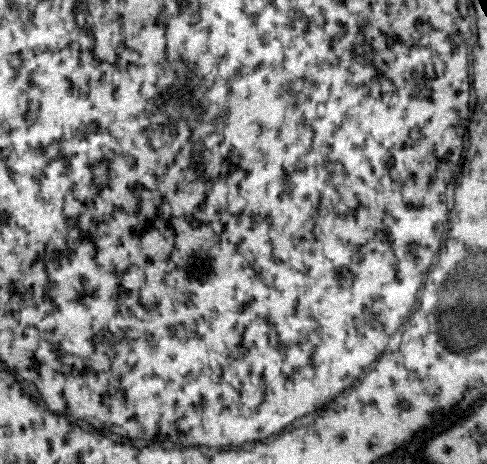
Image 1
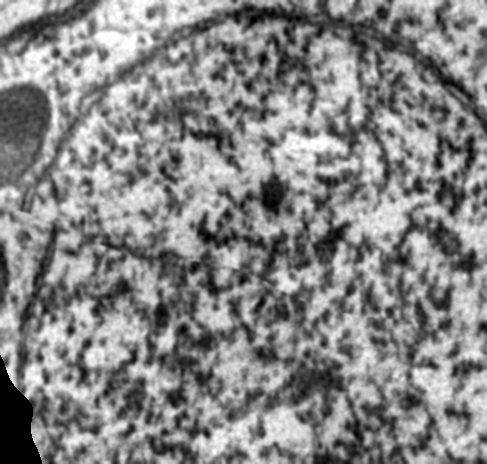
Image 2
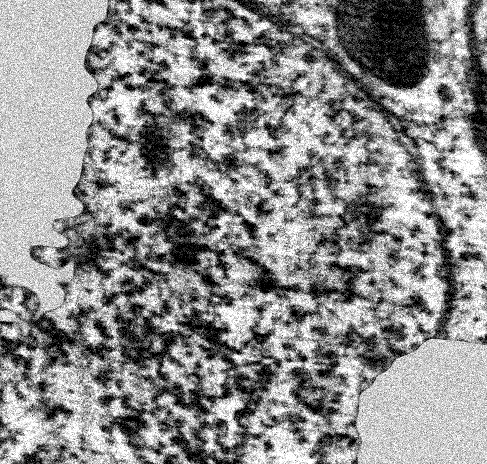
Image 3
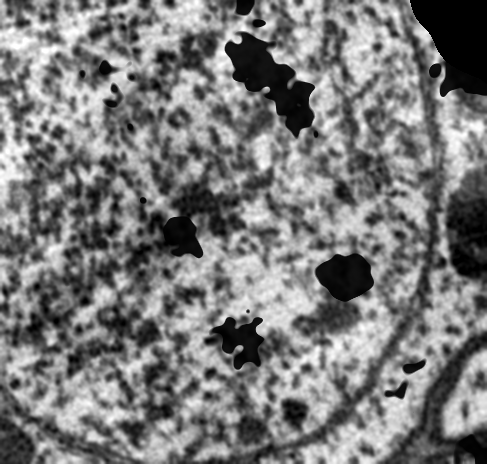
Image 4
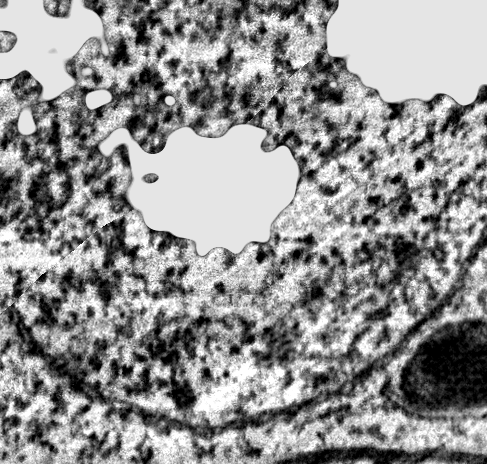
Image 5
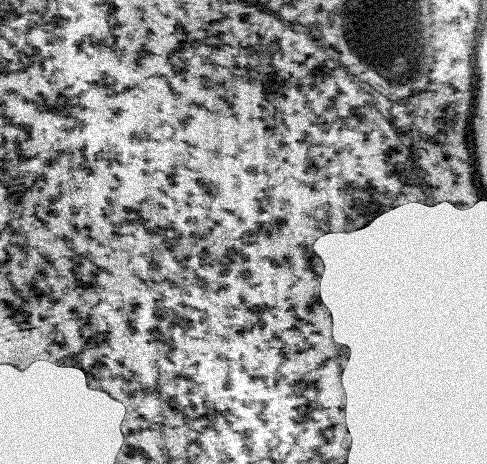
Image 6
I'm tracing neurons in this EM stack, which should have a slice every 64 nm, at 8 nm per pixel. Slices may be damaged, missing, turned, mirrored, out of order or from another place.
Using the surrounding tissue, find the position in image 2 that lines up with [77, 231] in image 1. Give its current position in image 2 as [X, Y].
[393, 243]

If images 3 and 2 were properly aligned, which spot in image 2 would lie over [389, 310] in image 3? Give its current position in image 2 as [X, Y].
[271, 68]

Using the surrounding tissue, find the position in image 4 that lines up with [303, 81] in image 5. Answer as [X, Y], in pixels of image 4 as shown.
[192, 91]

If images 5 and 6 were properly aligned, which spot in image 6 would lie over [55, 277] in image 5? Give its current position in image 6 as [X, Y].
[299, 432]

